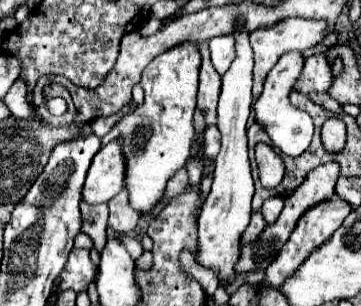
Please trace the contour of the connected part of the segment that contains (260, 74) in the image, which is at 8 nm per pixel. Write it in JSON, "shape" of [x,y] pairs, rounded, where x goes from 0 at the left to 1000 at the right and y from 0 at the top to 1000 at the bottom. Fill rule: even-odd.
{"shape":[[[781,62],[737,95],[709,95],[693,108],[693,141],[704,160],[704,324],[720,317],[731,258],[742,245],[742,232],[765,212],[765,199],[776,193],[781,173],[809,167],[809,160],[859,160],[875,141],[892,134],[903,101],[903,75],[898,69],[864,69],[864,62]]]}

